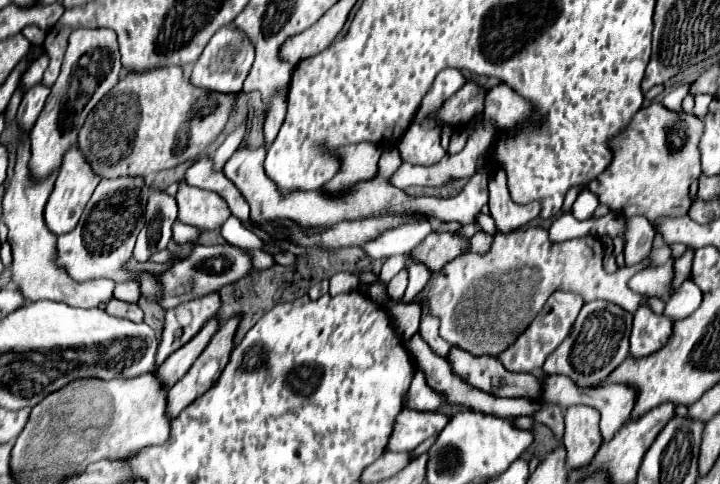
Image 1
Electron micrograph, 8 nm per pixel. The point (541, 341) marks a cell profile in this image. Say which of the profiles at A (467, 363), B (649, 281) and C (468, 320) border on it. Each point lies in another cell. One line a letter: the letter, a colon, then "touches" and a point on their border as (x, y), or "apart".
A: touches (512, 370)
B: apart
C: touches (539, 312)

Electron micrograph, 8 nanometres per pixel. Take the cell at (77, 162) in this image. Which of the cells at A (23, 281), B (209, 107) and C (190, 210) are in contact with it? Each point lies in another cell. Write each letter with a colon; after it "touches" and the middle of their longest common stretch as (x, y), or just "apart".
A: touches (45, 207)
B: touches (87, 162)
C: apart

